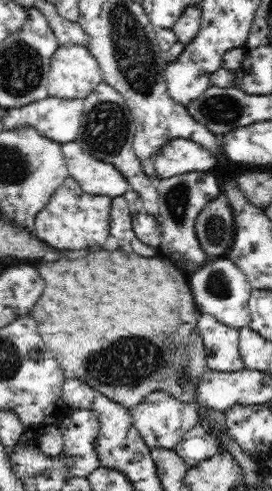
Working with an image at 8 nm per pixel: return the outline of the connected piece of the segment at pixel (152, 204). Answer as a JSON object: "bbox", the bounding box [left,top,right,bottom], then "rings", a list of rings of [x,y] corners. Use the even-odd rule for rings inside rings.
{"bbox":[76,82,159,218],"rings":[[[105,82],[99,83],[84,98],[84,112],[76,138],[79,146],[96,159],[113,164],[117,171],[125,176],[125,180],[129,181],[129,190],[137,192],[141,197],[144,212],[157,218],[159,213],[158,180],[143,173],[141,161],[139,161],[139,158],[135,155],[135,149],[133,149],[135,130],[133,113],[125,104],[125,98],[112,86]]]}

